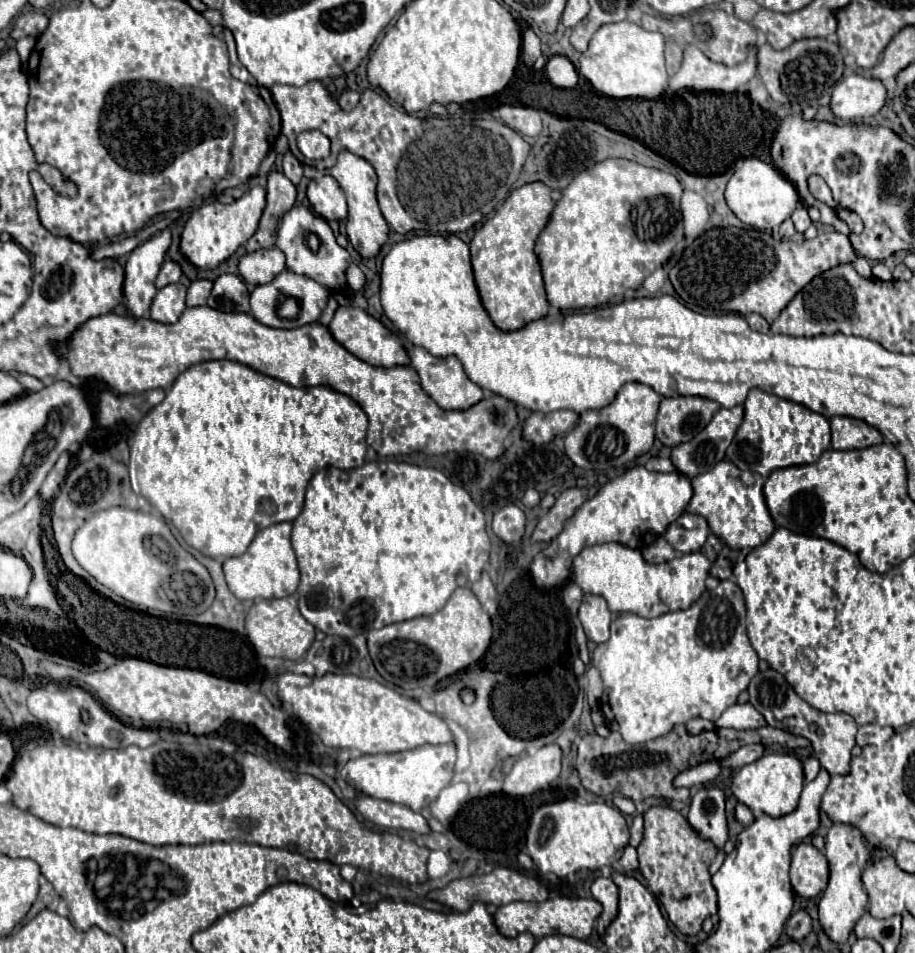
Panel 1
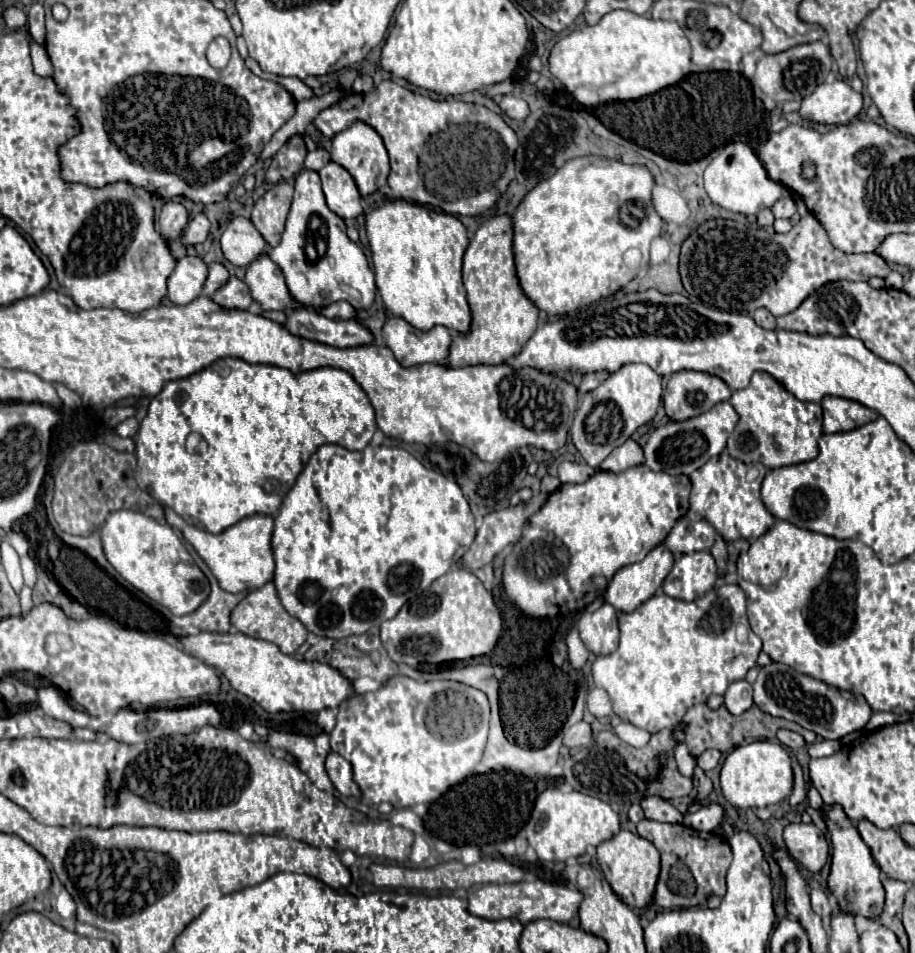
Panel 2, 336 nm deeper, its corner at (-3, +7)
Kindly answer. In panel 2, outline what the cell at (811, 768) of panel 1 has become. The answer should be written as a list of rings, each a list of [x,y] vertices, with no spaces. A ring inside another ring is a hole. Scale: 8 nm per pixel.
[[[794,762],[794,790],[792,790],[790,798],[788,798],[788,802],[790,802],[790,806],[798,806],[798,804],[802,804],[804,800],[806,800],[804,772],[802,772],[800,764],[798,764],[798,762]]]

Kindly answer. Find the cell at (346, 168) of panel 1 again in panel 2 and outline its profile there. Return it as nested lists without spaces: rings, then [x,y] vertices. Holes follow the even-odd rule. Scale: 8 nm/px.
[[[356,120],[350,128],[338,132],[332,138],[332,160],[338,162],[340,166],[344,166],[352,178],[358,184],[358,190],[362,196],[372,194],[376,188],[382,188],[386,184],[386,178],[390,174],[390,162],[388,162],[388,152],[384,148],[384,142],[380,138],[380,134],[366,122]]]

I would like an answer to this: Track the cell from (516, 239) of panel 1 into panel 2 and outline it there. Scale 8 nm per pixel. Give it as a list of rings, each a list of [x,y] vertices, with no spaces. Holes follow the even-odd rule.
[[[494,216],[476,230],[464,254],[462,282],[472,312],[472,324],[468,334],[456,332],[452,336],[446,366],[464,368],[476,364],[502,364],[518,356],[536,330],[538,308],[524,296],[514,272],[510,216]]]

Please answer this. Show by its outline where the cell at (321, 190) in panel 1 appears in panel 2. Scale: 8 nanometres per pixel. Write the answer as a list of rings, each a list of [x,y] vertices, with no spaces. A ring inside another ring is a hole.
[[[328,162],[320,172],[322,190],[326,194],[328,208],[340,218],[356,218],[364,212],[362,196],[350,172],[336,162]]]

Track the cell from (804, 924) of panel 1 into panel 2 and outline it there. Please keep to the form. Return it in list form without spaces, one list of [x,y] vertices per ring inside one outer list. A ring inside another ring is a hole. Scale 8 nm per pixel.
[[[812,890],[810,896],[812,896],[812,908],[814,908],[814,912],[816,912],[818,916],[828,916],[828,914],[832,914],[832,906],[830,906],[830,902],[828,902],[828,896],[826,896],[822,890]]]

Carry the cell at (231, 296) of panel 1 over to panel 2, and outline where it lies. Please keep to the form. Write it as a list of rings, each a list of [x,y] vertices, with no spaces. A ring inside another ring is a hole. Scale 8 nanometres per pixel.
[[[230,278],[214,296],[212,300],[222,306],[222,308],[236,308],[236,310],[248,310],[252,304],[252,296],[248,286],[238,280],[238,278]]]

